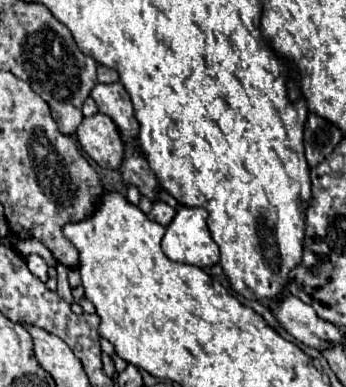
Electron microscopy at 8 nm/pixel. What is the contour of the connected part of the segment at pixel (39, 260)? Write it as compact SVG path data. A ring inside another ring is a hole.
M27 255L25 261L27 261L27 267L29 267L29 271L33 275L37 275L41 281L47 281L47 263L45 263L43 257L39 257L39 255Z

